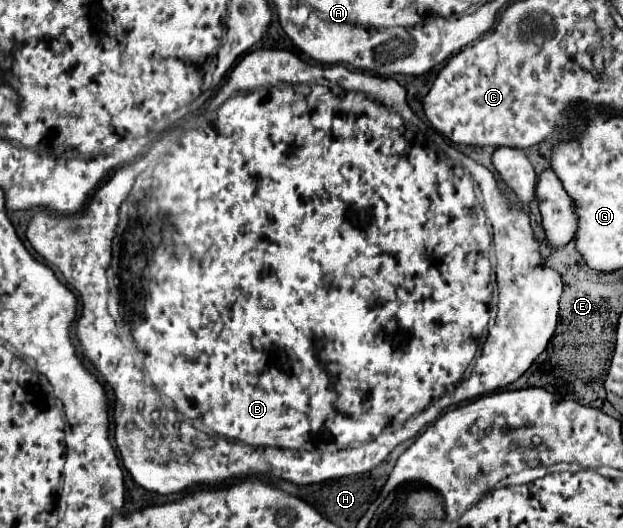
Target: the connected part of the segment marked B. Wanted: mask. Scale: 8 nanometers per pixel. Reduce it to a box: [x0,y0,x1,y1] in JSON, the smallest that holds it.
[27,49,563,495]

